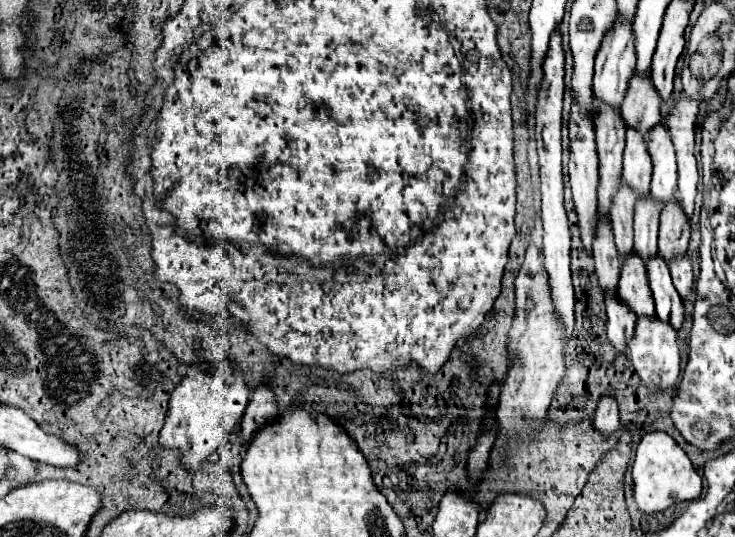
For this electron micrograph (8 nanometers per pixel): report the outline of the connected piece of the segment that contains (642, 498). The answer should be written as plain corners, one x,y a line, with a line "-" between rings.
650,432
640,440
632,466
632,478
636,504
642,512
648,514
666,510
670,504
676,502
676,498
678,502
694,500
702,492
702,478
694,470
686,452
666,432

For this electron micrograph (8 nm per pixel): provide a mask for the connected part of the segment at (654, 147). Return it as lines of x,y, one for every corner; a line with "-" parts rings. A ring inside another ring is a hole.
658,122
652,128
650,140
648,140
648,152
654,162
652,172
652,184
650,192
654,198
658,198
662,204
666,204
676,194
676,154
672,146
672,138
662,122

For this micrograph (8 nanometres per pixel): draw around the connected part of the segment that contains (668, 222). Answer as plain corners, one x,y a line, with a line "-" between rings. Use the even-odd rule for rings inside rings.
676,198
664,206
660,214
660,238
658,248
660,256
670,262
674,256
686,254
690,240
690,220
684,218
684,210
680,210
680,202

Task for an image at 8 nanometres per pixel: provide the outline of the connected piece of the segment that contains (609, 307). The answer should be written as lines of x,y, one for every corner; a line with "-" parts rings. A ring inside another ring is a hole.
616,298
606,300
606,312
608,312
608,322
606,322
608,340
618,352
624,352
628,342
632,340
636,314
632,314
632,310
624,310
624,306
616,302

